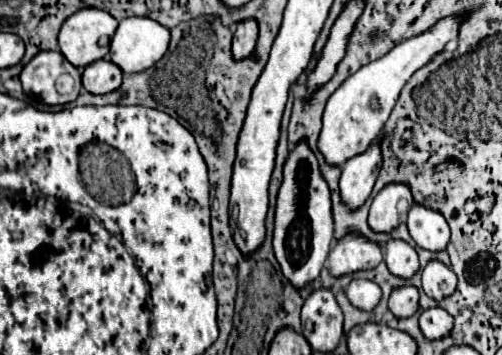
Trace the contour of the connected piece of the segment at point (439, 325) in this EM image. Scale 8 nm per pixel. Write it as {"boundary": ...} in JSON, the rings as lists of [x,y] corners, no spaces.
{"boundary":[[[429,307],[419,317],[419,327],[427,339],[441,339],[449,335],[453,327],[453,317],[441,307]]]}

